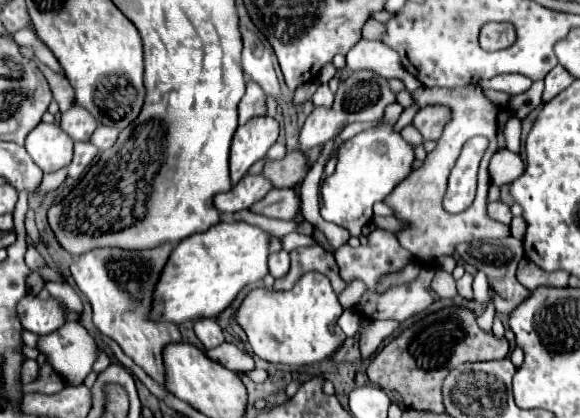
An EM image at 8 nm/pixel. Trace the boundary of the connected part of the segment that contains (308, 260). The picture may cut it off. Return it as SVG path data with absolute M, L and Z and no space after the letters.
M315 246L315 248L299 248L295 252L291 252L291 268L289 272L275 280L273 284L273 290L291 290L299 278L307 272L319 272L319 274L325 274L335 290L335 294L341 294L345 290L345 284L339 276L339 268L335 264L335 258L333 258L333 252L321 248L321 246Z

